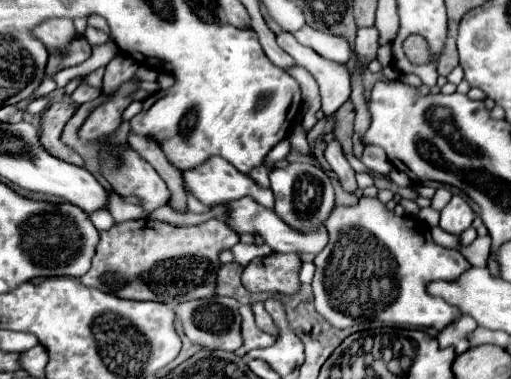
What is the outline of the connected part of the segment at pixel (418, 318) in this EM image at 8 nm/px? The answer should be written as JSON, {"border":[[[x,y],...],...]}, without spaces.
{"border":[[[360,196],[354,206],[336,206],[330,218],[324,222],[328,230],[328,244],[316,254],[316,274],[312,280],[316,312],[334,328],[348,328],[362,322],[400,322],[412,326],[430,326],[442,330],[456,318],[458,308],[450,306],[442,298],[434,298],[426,292],[426,284],[434,280],[452,282],[458,274],[470,268],[470,262],[450,248],[442,248],[432,242],[428,226],[414,216],[396,216],[378,198]]]}

